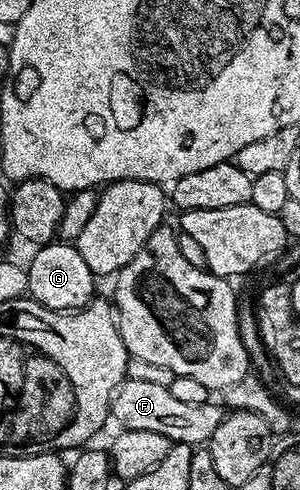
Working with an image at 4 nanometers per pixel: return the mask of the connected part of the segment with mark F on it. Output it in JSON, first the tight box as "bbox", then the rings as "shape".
{"bbox":[110,379,225,446],"shape":[[[125,379],[112,397],[110,416],[113,421],[117,420],[120,423],[121,429],[154,430],[154,434],[162,434],[177,444],[204,446],[225,418],[225,409],[220,409],[215,402],[182,402],[179,398],[174,398],[174,394],[170,394],[167,383],[132,379]]]}

